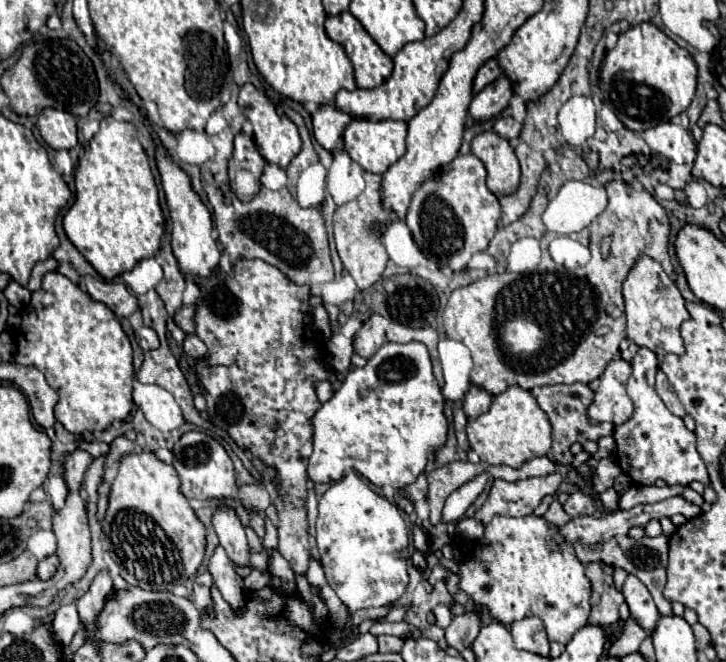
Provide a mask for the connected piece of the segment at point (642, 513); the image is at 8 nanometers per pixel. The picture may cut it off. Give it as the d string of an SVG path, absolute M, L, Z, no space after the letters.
M673 496L667 500L661 500L657 504L645 504L645 506L635 506L631 510L617 510L613 514L601 514L601 516L583 516L583 518L571 518L567 524L563 524L559 528L563 544L573 544L573 550L577 552L577 560L581 560L581 564L593 562L593 560L601 560L605 564L613 564L617 568L623 568L625 572L637 576L651 592L655 606L661 614L673 614L671 612L671 602L663 598L661 590L665 586L665 568L667 568L667 548L669 542L667 538L661 534L657 538L649 538L643 536L641 540L633 540L629 536L629 528L633 526L645 526L651 518L659 518L659 516L673 516L673 514L683 514L685 518L695 518L701 512L699 506L693 506L691 502L683 500L681 496Z

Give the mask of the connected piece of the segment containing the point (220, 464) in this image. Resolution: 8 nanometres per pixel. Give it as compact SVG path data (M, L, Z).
M185 432L179 442L173 448L173 466L179 474L181 480L181 494L185 498L197 498L197 500L213 500L213 498L233 498L237 492L235 484L235 470L233 462L227 456L225 448L215 442L209 434L205 432Z

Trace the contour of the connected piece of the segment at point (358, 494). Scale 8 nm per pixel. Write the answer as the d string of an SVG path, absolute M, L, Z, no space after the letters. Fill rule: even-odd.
M349 472L319 502L317 548L329 586L353 614L361 608L395 604L407 588L409 530L397 508L375 494L359 474Z

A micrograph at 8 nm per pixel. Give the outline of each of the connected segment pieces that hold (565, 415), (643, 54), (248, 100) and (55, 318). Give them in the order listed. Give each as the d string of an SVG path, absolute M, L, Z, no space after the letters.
M555 384L555 386L543 386L537 402L539 406L545 410L545 414L549 416L549 422L553 426L553 457L555 460L564 464L570 464L573 460L571 453L571 444L573 442L585 442L585 440L593 440L597 442L601 436L611 436L613 434L613 424L591 424L585 416L587 406L593 400L593 392L587 384Z
M649 22L631 26L619 34L615 48L607 50L599 66L599 88L617 118L629 130L647 130L681 114L693 100L697 66L691 54Z
M245 84L239 92L239 106L245 112L247 120L253 124L253 138L255 144L261 152L261 156L269 162L269 164L277 164L281 168L287 168L287 164L297 156L297 152L301 150L301 136L297 132L297 126L287 118L287 116L279 116L273 102L265 96L263 90L259 90L253 84Z
M47 272L43 284L33 292L29 304L29 318L21 324L21 334L15 350L15 362L23 366L35 366L47 378L47 384L59 394L55 406L55 418L71 434L105 430L115 420L125 420L133 408L133 350L127 334L123 332L117 316L101 302L89 298L77 284L59 272Z

